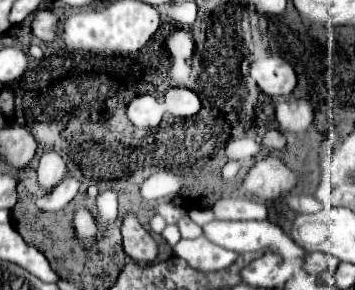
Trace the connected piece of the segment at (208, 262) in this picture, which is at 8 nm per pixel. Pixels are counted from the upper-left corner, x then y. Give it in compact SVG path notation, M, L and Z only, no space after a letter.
M206 237L180 239L172 247L172 251L174 251L176 257L184 259L192 269L202 271L202 273L226 269L238 259L238 253L228 251L224 247L218 247L212 241L206 241Z

